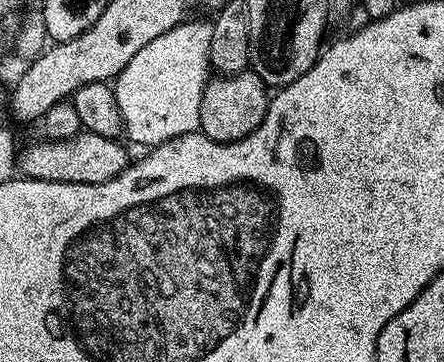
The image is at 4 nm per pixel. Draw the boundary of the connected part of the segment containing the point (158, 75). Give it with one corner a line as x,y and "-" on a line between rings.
179,23
169,33
149,41
114,80
117,103
123,118
126,138
144,143
144,148
158,147
173,137
199,131
201,97
209,82
207,54
211,48
211,23

